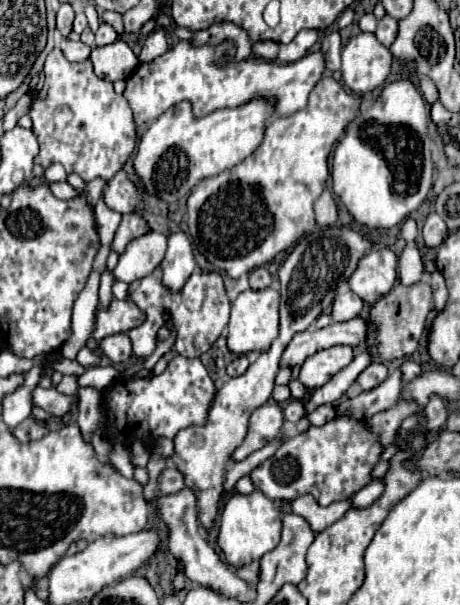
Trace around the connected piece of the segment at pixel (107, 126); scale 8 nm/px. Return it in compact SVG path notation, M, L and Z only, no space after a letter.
M58 48L48 54L44 74L44 86L28 112L40 142L36 164L48 168L58 162L68 174L76 172L84 182L112 178L136 148L136 126L126 98L114 92L112 82L92 72L90 60L68 62Z

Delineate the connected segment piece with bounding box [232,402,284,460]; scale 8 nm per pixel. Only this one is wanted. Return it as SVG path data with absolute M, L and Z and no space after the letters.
M268 402L260 408L256 408L250 416L250 426L248 426L248 434L244 438L244 442L236 448L236 452L232 454L234 460L244 460L246 456L250 456L254 450L266 446L272 438L276 438L280 434L284 422L284 412L276 402Z

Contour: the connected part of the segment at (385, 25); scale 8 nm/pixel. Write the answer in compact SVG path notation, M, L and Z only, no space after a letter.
M384 16L382 20L378 20L378 30L374 32L378 42L382 42L386 48L394 42L398 32L398 20L394 20L392 16Z

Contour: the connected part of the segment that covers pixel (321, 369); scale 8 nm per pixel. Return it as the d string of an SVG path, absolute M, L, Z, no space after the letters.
M332 346L308 356L300 368L298 380L308 388L316 390L324 386L334 374L346 368L354 358L352 346Z

